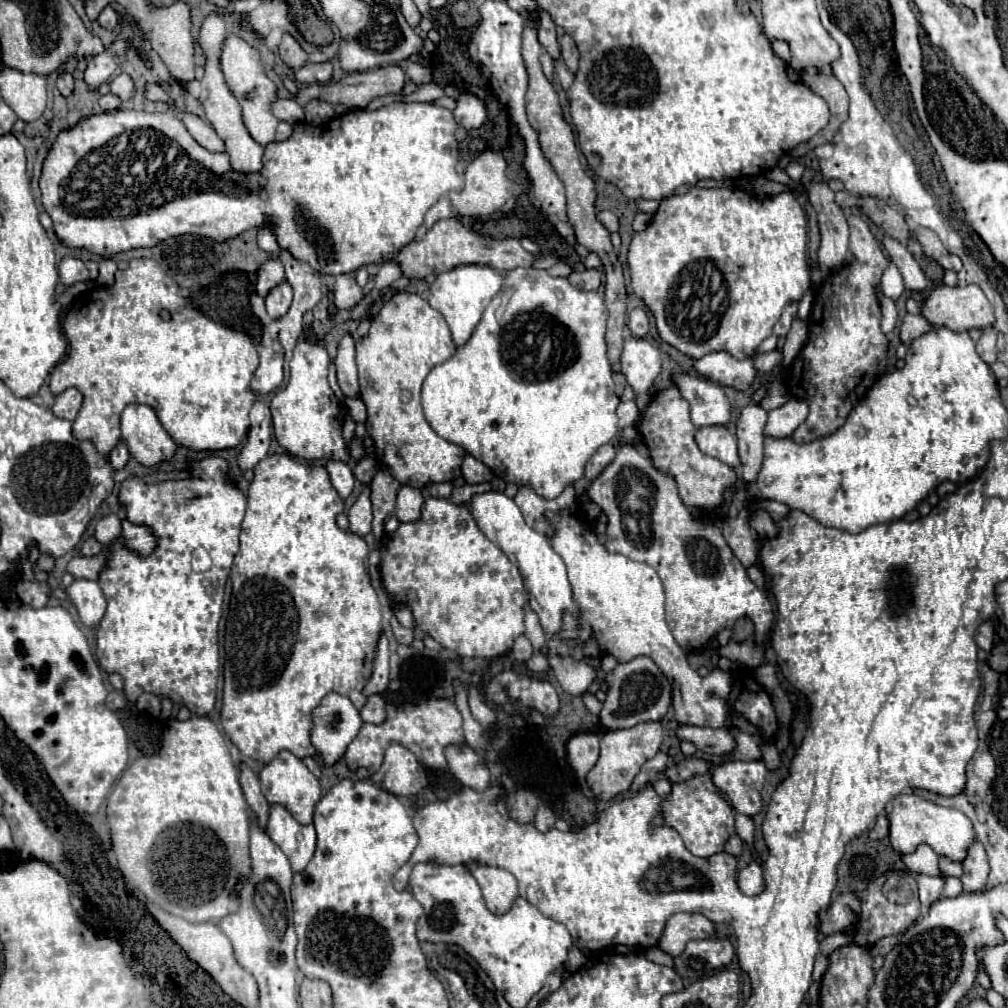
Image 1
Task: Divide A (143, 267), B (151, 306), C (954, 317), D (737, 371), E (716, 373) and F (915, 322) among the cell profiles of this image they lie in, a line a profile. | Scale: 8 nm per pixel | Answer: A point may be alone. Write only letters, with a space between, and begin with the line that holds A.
A B
C
D E
F

